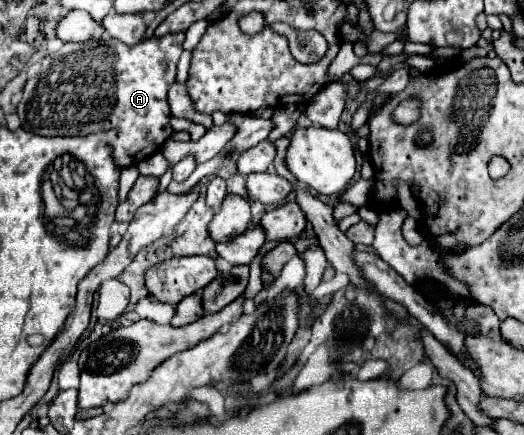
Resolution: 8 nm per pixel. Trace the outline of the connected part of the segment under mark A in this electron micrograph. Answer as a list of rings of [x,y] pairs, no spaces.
[[[170,33],[162,39],[152,37],[132,47],[112,37],[62,45],[58,53],[52,53],[42,59],[40,73],[24,85],[22,99],[16,107],[22,129],[36,135],[46,135],[46,137],[56,137],[56,135],[76,137],[76,135],[116,129],[118,135],[116,135],[114,153],[112,153],[114,163],[120,169],[138,165],[140,161],[160,151],[164,139],[172,135],[172,127],[168,121],[168,115],[170,115],[168,89],[176,79],[176,65],[182,55],[184,37],[186,37],[184,33]]]

